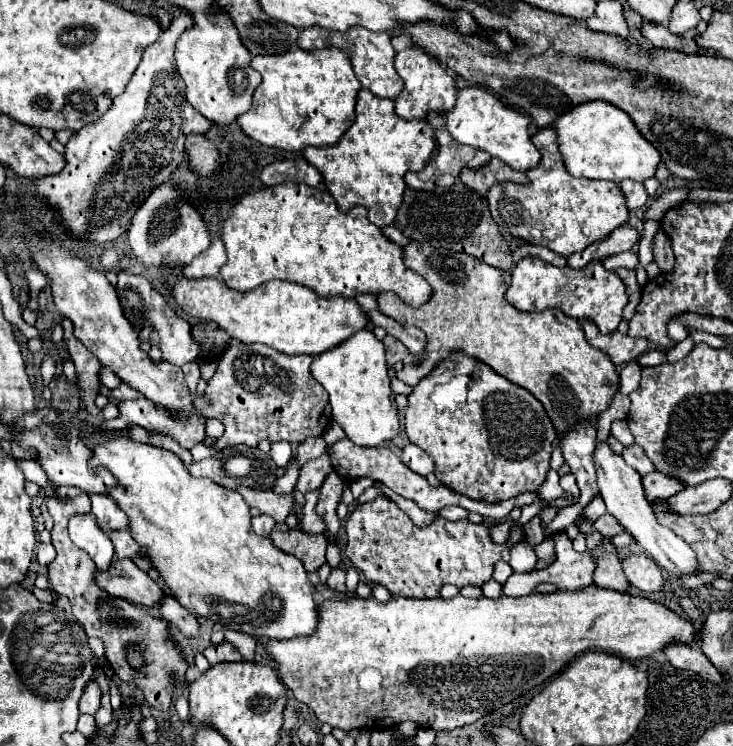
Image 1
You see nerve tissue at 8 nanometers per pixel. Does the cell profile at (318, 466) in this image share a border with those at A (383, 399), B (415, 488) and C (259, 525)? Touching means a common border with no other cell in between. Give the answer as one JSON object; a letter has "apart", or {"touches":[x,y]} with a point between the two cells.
{"A":"apart","B":{"touches":[330,460]},"C":"apart"}

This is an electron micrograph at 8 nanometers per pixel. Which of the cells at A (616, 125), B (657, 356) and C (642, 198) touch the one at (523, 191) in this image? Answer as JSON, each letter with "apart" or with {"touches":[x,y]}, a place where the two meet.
{"A":{"touches":[569,171]},"B":"apart","C":{"touches":[625,198]}}

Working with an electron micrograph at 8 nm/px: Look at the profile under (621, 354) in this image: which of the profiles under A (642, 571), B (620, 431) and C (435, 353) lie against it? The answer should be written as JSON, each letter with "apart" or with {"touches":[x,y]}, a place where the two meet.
{"A":"apart","B":"apart","C":{"touches":[595,347]}}

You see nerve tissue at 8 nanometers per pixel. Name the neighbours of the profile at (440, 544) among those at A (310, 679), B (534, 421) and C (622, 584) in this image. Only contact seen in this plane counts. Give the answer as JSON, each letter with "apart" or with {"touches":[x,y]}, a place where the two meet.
{"A":{"touches":[415,598]},"B":"apart","C":"apart"}

